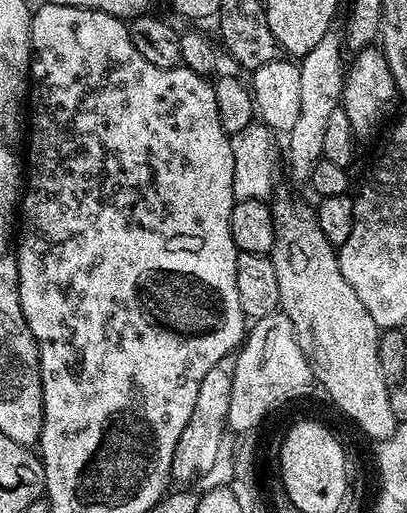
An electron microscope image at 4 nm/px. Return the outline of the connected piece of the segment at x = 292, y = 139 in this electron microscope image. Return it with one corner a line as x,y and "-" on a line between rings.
327,33
321,43
317,43
317,47
313,47
313,51
306,53
298,62
301,75
301,115
297,115
293,127
285,134
285,163
291,167
291,177
295,181
310,182
313,167
317,167
317,163
323,160
325,130
329,119
333,111
341,108
345,76
345,41
340,34
338,37
337,33

